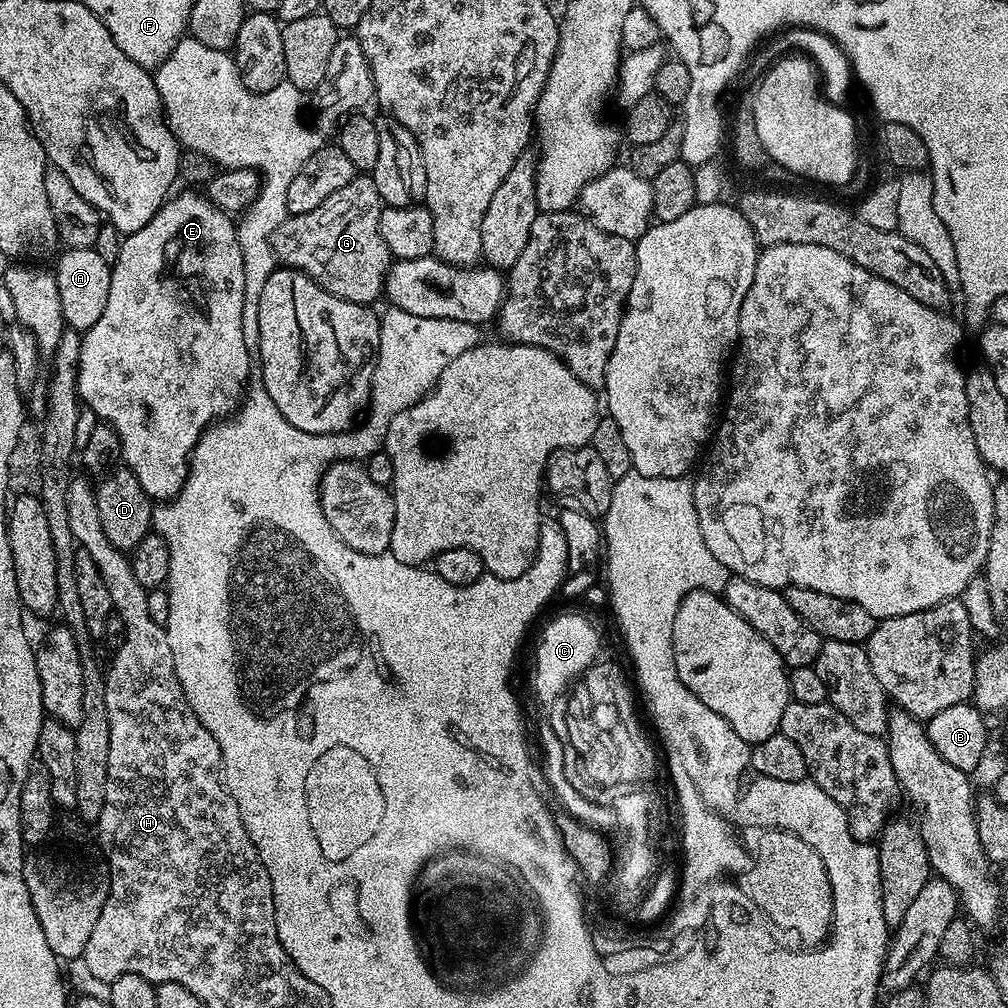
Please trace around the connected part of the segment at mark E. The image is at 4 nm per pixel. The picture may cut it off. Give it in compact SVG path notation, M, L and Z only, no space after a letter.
M184 190L181 196L173 195L160 205L159 210L142 226L142 230L127 233L120 245L120 253L112 265L110 278L110 298L106 298L106 310L102 310L102 318L94 322L82 336L82 354L78 368L78 386L76 391L83 407L96 415L97 421L108 424L120 439L120 454L123 463L138 478L142 490L151 496L153 501L167 502L175 498L182 490L188 477L188 466L194 446L200 441L200 435L213 424L229 417L240 407L249 387L248 375L254 372L254 356L246 346L246 338L242 334L242 306L246 294L246 274L242 262L242 250L238 242L236 224L233 217L223 212L212 203L207 195L195 196L195 191Z

